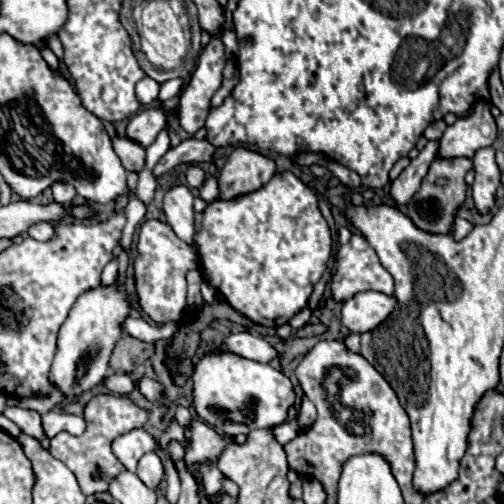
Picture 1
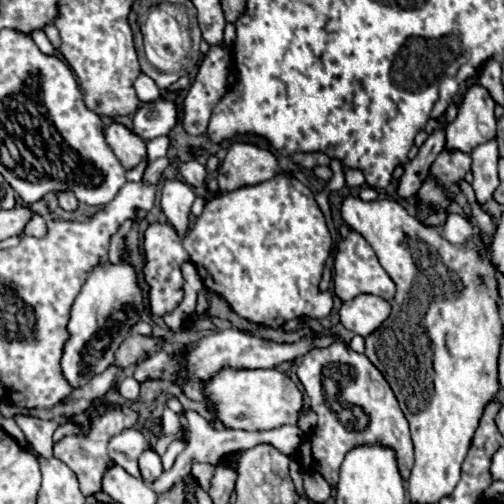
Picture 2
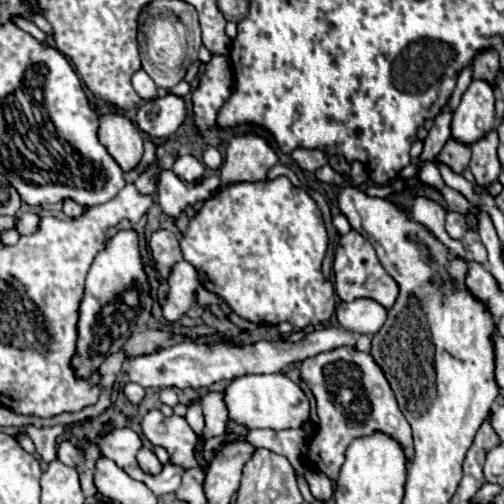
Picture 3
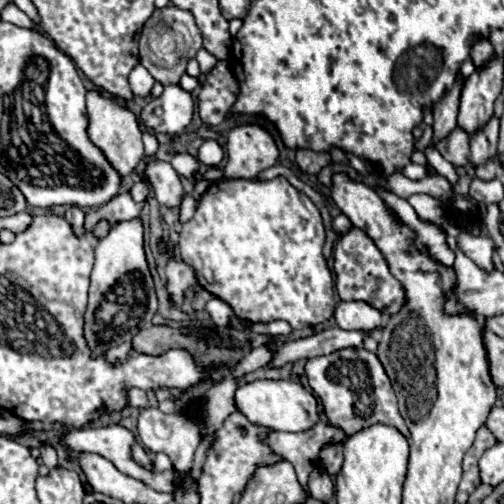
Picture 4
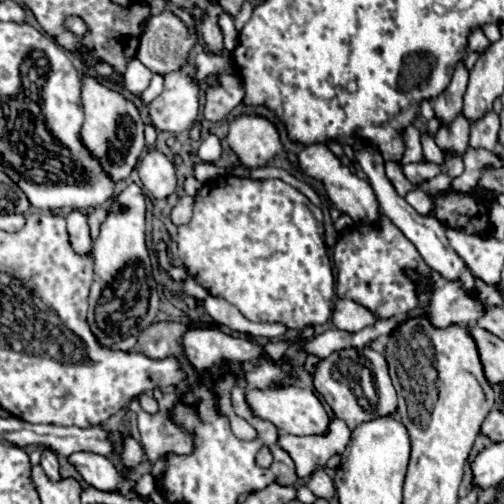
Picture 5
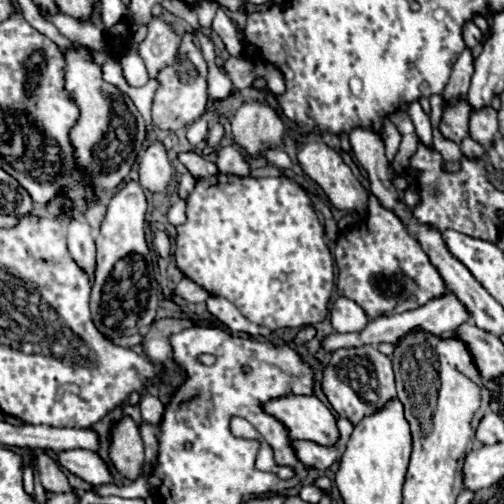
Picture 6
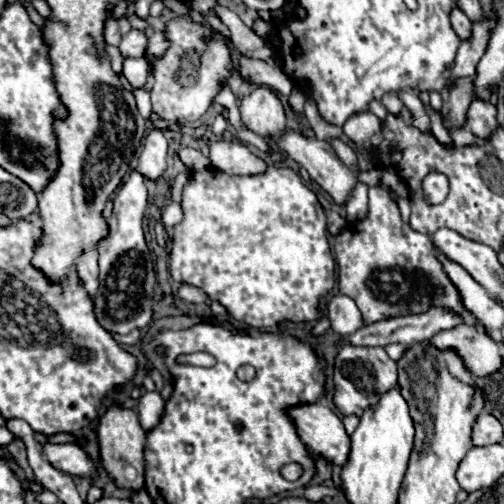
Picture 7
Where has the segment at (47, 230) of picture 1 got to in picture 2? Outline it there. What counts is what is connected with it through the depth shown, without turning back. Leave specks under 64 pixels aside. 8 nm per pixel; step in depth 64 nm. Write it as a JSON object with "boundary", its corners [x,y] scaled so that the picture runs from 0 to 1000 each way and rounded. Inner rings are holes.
{"boundary":[[[63,425],[63,433],[56,437],[56,444],[48,448],[48,464],[52,468],[87,468],[91,464],[91,444],[87,444],[87,433],[75,429],[75,425]]]}

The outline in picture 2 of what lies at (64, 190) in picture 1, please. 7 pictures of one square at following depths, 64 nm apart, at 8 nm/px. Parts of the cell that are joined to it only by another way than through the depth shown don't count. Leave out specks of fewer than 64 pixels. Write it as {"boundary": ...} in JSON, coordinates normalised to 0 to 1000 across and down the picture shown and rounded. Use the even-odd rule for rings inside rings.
{"boundary":[[[115,381],[115,401],[119,401],[119,413],[135,421],[147,421],[155,413],[155,397],[143,381]]]}

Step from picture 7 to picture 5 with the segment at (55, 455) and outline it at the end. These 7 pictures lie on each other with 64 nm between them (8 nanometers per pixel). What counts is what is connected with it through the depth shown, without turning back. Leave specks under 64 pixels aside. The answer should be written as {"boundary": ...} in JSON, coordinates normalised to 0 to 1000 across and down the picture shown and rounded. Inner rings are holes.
{"boundary":[[[147,897],[147,901],[135,905],[135,917],[190,972],[242,976],[250,984],[266,984],[266,980],[258,980],[262,956],[238,948],[238,940],[230,937],[226,921],[214,909],[206,909],[198,901],[187,901],[187,897]]]}

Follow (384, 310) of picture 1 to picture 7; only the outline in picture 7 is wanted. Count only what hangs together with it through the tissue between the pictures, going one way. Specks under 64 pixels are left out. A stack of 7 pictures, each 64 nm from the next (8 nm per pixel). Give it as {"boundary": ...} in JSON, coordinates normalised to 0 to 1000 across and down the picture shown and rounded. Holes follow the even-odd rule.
{"boundary":[[[667,583],[651,599],[651,631],[659,643],[659,655],[675,667],[694,667],[718,647],[718,623],[706,607],[706,599],[683,583]]]}

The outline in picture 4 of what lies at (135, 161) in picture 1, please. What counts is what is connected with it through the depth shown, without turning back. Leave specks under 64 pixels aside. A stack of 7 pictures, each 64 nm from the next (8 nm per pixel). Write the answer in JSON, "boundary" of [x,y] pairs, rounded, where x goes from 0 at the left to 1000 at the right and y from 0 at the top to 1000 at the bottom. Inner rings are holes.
{"boundary":[[[175,179],[171,183],[171,218],[175,218],[175,274],[206,302],[210,317],[230,333],[238,349],[262,345],[270,325],[286,310],[282,290],[282,258],[270,226],[238,206],[230,194],[206,187],[202,179]]]}

